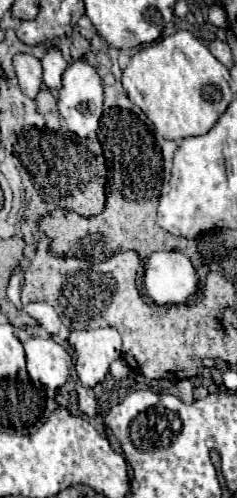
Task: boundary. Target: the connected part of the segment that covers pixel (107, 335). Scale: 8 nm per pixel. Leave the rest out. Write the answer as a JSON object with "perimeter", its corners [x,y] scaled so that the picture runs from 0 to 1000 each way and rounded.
{"perimeter":[[[477,657],[300,665],[291,689],[316,697],[316,745],[359,777],[426,769],[451,757],[460,729],[511,713],[511,673]]]}

